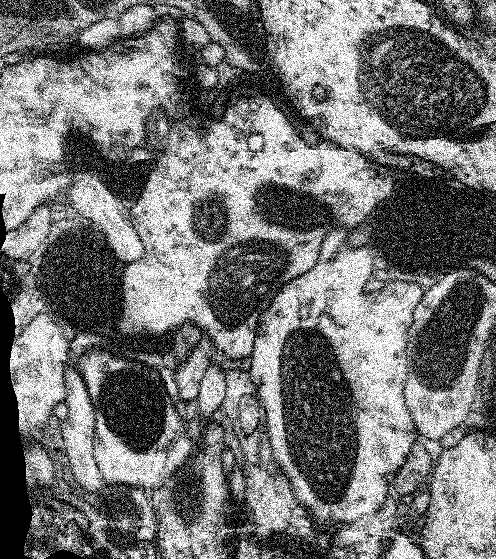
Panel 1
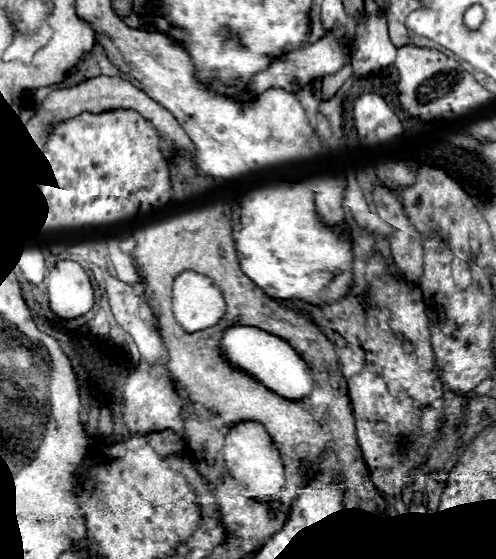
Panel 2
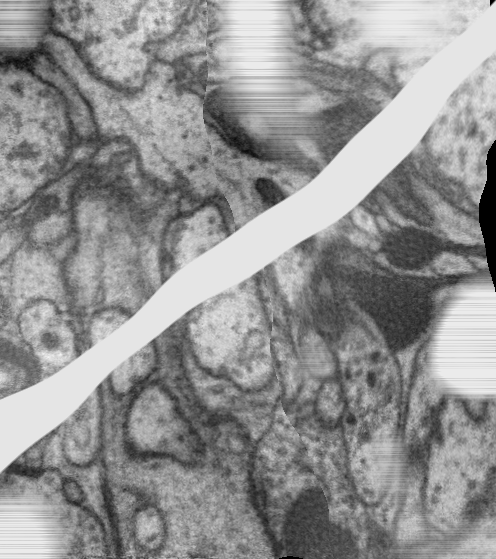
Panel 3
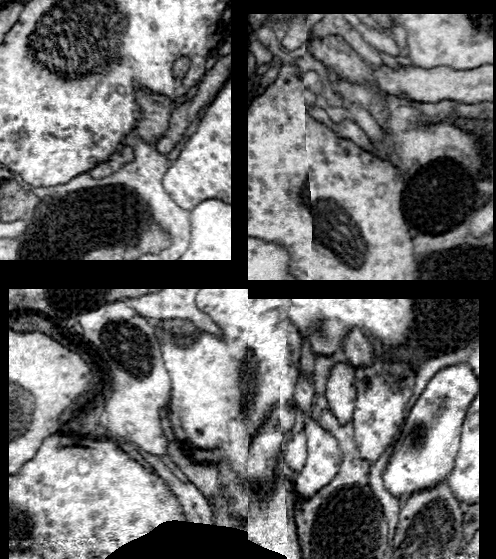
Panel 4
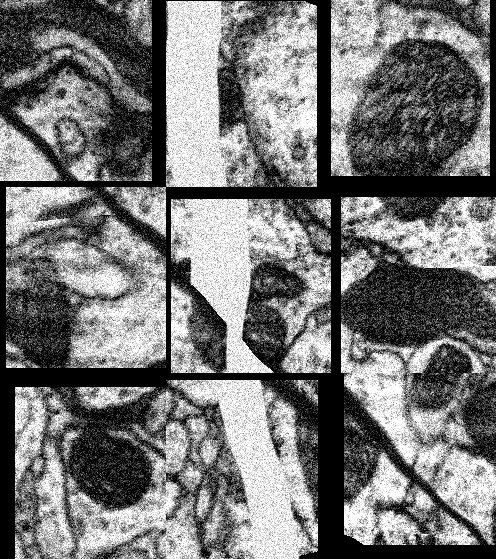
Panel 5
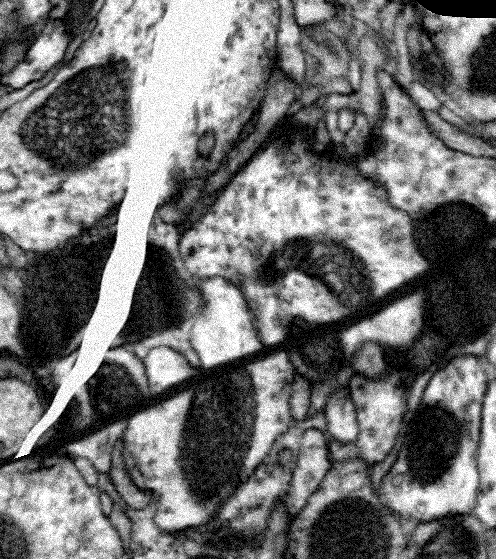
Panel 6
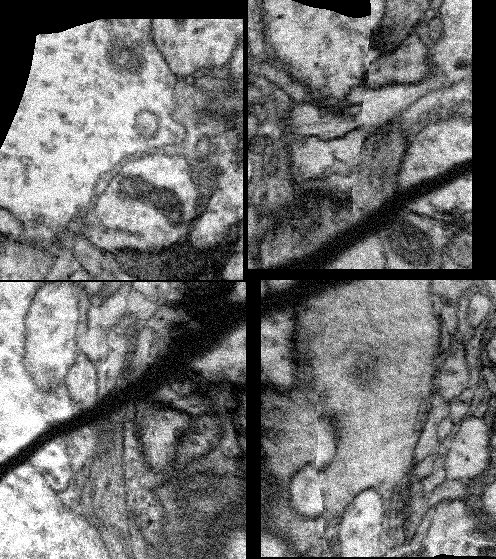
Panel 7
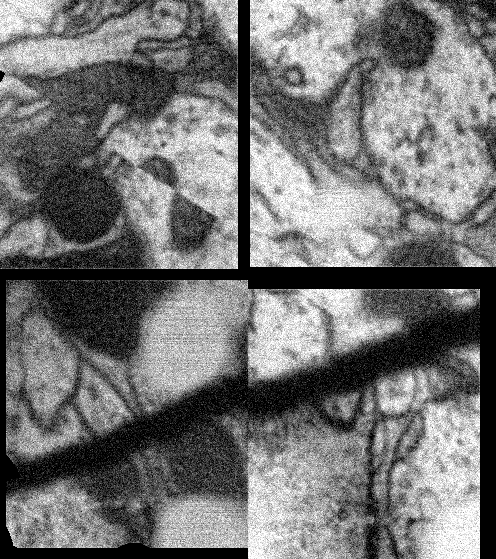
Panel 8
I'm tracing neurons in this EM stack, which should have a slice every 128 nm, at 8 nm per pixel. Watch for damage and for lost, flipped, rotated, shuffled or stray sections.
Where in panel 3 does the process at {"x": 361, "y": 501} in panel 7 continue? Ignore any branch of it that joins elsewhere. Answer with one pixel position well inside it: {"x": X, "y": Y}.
{"x": 147, "y": 525}

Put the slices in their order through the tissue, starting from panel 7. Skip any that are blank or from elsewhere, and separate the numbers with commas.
7, 2, 3, 8, 4, 6, 1, 5

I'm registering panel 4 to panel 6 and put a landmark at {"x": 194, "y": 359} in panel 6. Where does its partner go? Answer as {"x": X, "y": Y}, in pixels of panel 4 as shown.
{"x": 203, "y": 314}

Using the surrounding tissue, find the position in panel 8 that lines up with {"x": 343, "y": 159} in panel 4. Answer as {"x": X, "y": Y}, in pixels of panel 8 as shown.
{"x": 129, "y": 128}

